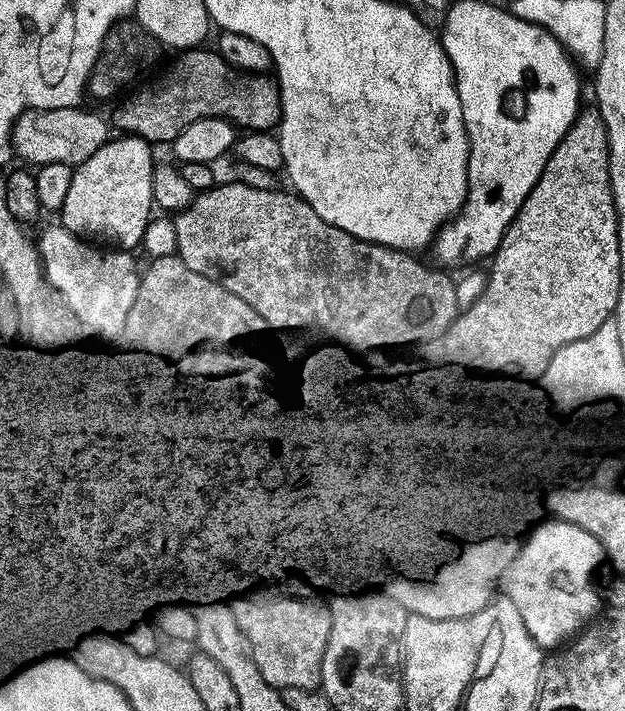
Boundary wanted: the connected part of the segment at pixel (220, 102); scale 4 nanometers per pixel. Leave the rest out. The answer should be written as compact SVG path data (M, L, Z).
M201 46L198 48L190 48L179 53L180 56L172 64L172 69L161 78L157 84L152 84L149 88L144 88L141 92L136 92L120 109L116 112L116 124L121 133L129 136L140 136L142 139L146 139L153 146L171 145L174 138L178 138L178 134L182 134L182 130L186 130L186 126L190 126L190 122L198 122L198 118L222 118L223 120L229 120L231 124L236 125L240 130L251 130L253 132L267 132L275 129L279 125L280 117L282 115L282 109L280 107L280 85L271 75L261 74L258 72L241 72L240 69L230 66L230 62L226 62L220 57L219 51L208 49L208 46Z

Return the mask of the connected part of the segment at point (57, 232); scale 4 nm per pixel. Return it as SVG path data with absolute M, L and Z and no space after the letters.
M61 226L48 228L38 236L40 258L44 262L44 272L48 280L60 292L60 297L68 304L68 309L76 315L76 322L85 333L93 332L104 340L123 337L126 314L134 306L134 298L140 289L141 273L136 272L136 264L124 250L107 252L95 248L95 243L76 236Z

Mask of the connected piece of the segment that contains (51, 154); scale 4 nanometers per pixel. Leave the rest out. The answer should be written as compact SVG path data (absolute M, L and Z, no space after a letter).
M84 106L74 108L42 108L23 112L12 127L12 150L17 157L29 160L32 166L62 162L73 166L80 165L83 160L90 158L99 147L110 139L108 124L96 112L87 112Z

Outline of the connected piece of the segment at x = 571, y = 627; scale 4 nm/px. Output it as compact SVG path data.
M545 519L533 527L536 529L529 534L528 541L523 541L514 568L514 599L526 630L530 630L541 650L555 650L571 641L602 608L596 575L606 564L604 547L580 524L555 519Z

